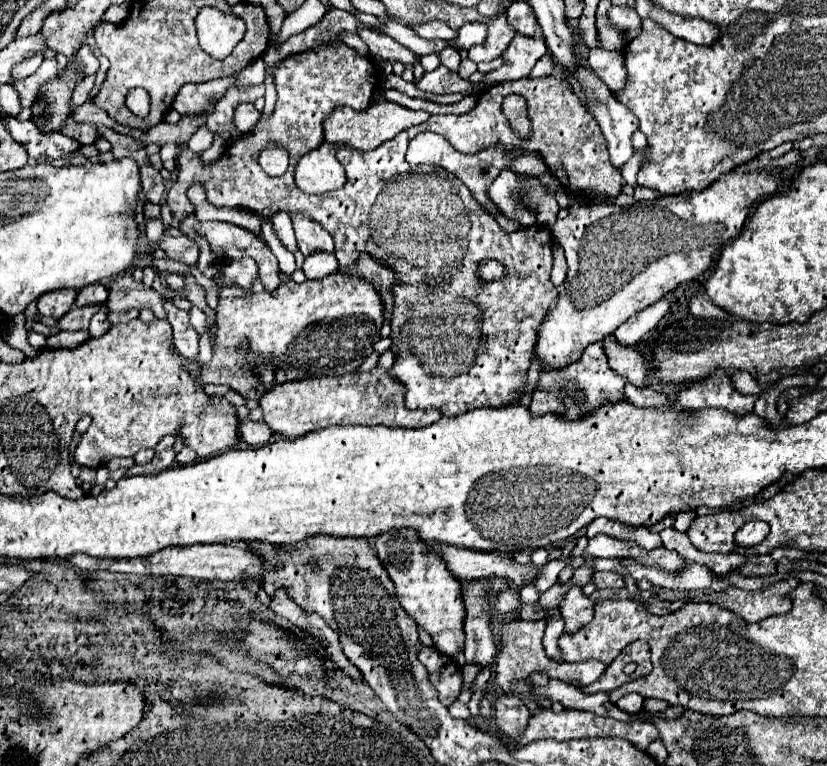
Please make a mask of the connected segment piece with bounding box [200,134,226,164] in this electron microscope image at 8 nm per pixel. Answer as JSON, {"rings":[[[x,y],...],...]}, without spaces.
{"rings":[[[215,134],[213,144],[200,154],[201,160],[205,164],[210,164],[218,160],[225,151],[225,141],[218,134]]]}

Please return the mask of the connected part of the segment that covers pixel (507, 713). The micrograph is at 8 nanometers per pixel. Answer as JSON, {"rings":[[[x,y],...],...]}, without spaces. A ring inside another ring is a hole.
{"rings":[[[501,694],[495,700],[495,720],[499,730],[511,740],[517,740],[529,720],[529,708],[517,694]]]}

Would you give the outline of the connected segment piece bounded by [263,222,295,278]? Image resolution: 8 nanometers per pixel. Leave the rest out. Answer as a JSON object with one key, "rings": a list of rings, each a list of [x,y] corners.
{"rings":[[[263,222],[263,236],[265,236],[267,246],[269,246],[271,252],[275,254],[275,258],[279,260],[281,274],[285,274],[285,276],[289,278],[289,276],[295,272],[295,256],[293,256],[289,250],[285,250],[285,248],[281,246],[281,242],[277,240],[277,236],[273,234],[271,222]]]}

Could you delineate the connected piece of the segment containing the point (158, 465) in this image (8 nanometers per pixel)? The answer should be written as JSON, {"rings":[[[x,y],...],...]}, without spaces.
{"rings":[[[169,448],[169,450],[157,452],[155,458],[153,458],[149,464],[129,468],[129,470],[125,472],[125,476],[137,476],[137,474],[159,474],[159,472],[167,470],[169,466],[173,466],[173,462],[175,462],[175,452],[173,452],[173,448]]]}

